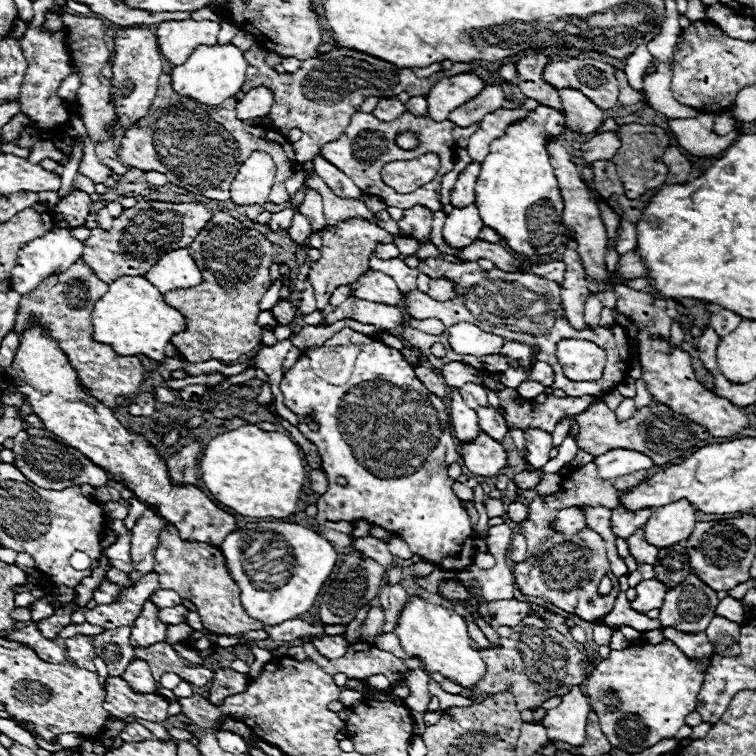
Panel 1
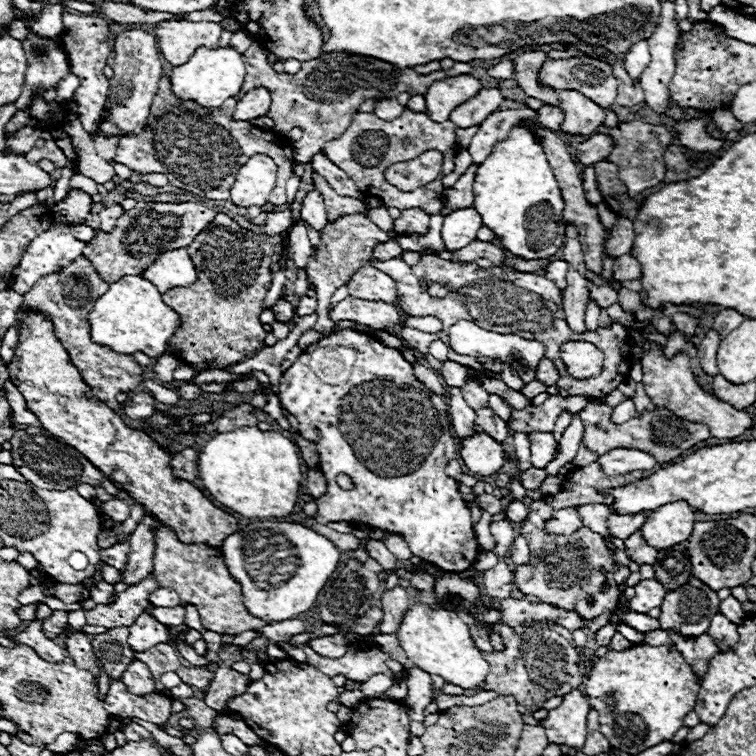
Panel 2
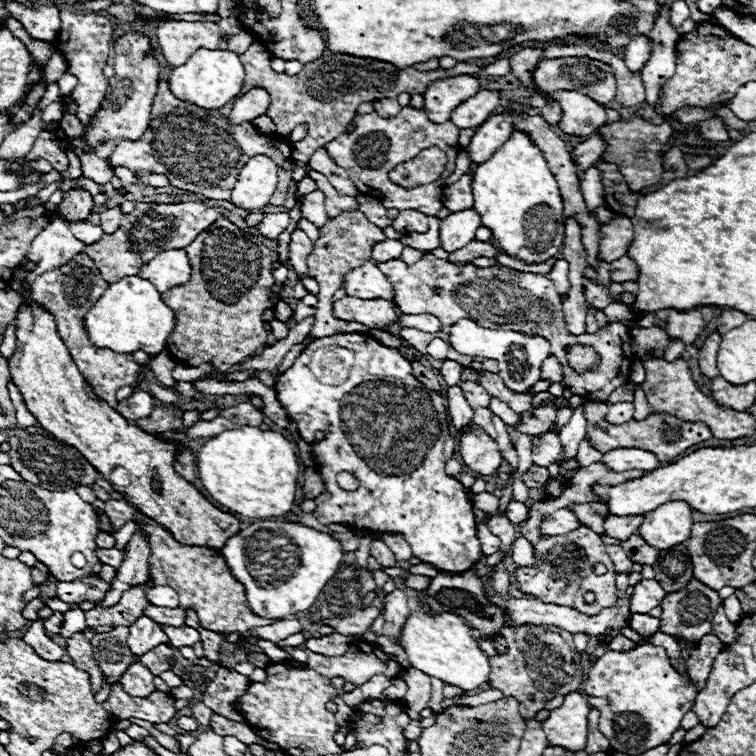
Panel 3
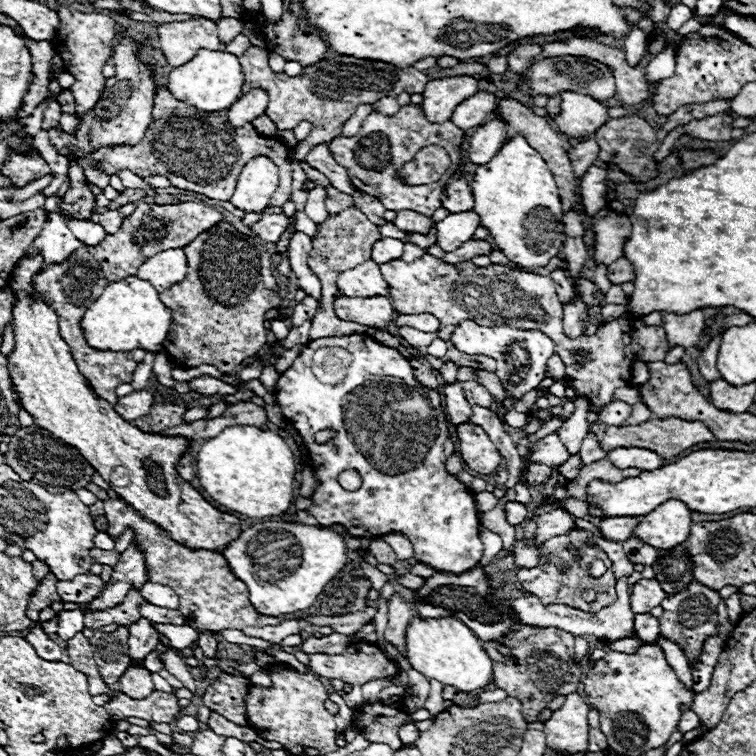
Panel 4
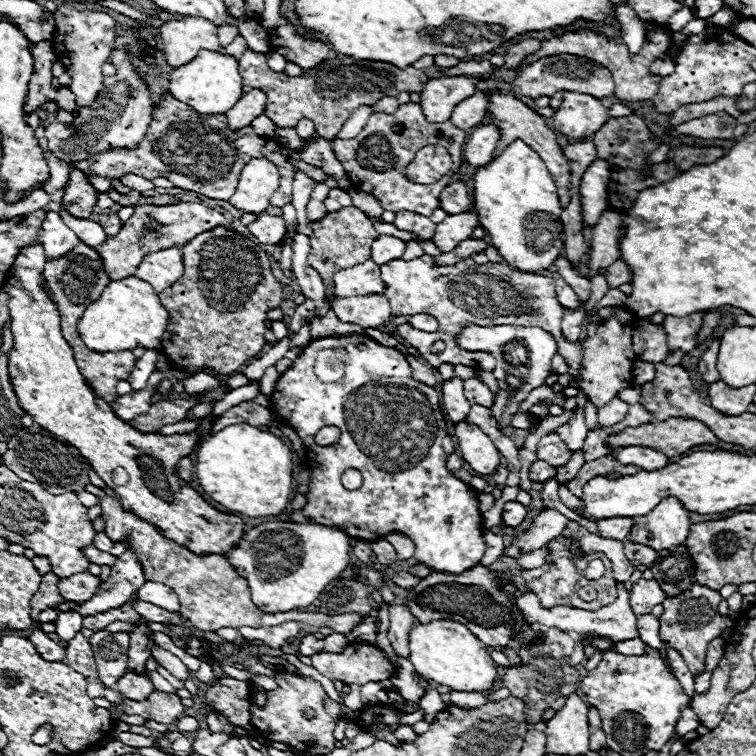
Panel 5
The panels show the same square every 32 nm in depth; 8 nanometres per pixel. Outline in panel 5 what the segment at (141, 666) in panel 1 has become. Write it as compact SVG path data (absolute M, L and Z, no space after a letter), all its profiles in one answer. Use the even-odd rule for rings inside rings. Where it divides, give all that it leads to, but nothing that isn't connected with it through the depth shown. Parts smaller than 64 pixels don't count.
M130 670L124 674L124 678L120 678L120 682L116 682L114 688L124 698L130 698L130 700L136 700L136 702L142 702L144 698L148 698L154 692L154 686L152 686L150 678L138 676L138 674L130 672Z

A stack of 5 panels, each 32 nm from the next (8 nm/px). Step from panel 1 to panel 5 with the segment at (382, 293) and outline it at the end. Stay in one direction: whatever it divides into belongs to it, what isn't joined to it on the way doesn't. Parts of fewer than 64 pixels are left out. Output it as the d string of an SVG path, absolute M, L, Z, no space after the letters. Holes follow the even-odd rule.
M372 260L344 268L334 274L334 296L348 298L360 294L382 294L384 282L380 278L380 266Z

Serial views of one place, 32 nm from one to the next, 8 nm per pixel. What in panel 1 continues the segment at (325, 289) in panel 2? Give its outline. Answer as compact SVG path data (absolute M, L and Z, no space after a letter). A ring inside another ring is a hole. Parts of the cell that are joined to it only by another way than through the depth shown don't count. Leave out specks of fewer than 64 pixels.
M350 218L346 222L338 222L336 226L326 226L324 230L320 230L320 236L322 236L320 260L310 266L308 280L314 288L318 310L324 310L324 306L328 304L332 292L338 286L354 282L368 268L370 248L373 249L378 242L390 243L394 240L394 236L388 234L386 230L382 230L380 226L376 226L374 222L364 220L364 218ZM358 246L366 246L366 250L360 250Z

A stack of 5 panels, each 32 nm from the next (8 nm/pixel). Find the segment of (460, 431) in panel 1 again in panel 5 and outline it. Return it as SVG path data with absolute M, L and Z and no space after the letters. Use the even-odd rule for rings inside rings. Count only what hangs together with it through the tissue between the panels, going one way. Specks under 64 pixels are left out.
M458 376L450 378L450 380L444 380L442 382L442 396L440 396L440 402L442 402L442 408L444 412L448 414L448 418L452 422L462 422L466 420L468 412L470 412L470 402L468 398L464 396L464 386L462 386L462 380Z

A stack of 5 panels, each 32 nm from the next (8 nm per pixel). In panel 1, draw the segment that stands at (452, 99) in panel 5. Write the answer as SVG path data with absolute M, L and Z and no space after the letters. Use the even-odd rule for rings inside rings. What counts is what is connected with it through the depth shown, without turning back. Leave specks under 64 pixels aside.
M458 74L444 78L432 86L432 90L426 94L428 102L428 116L436 122L448 120L448 114L480 94L484 88L484 82L476 74Z

